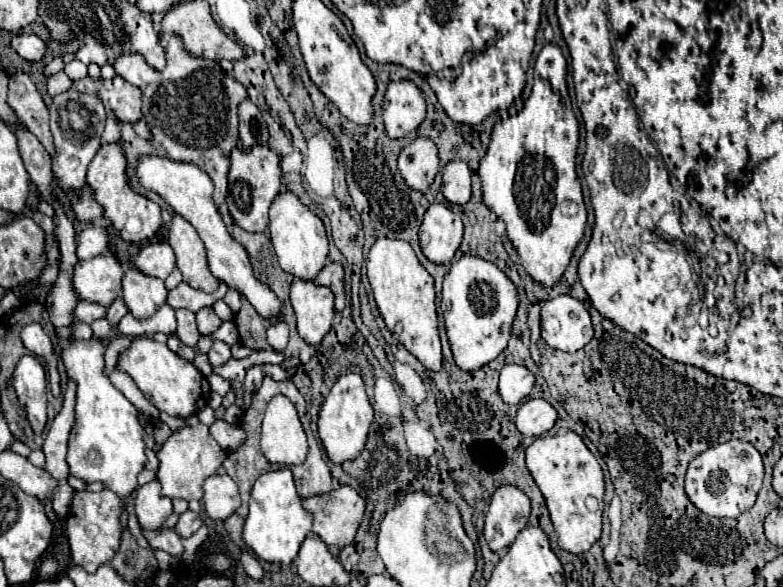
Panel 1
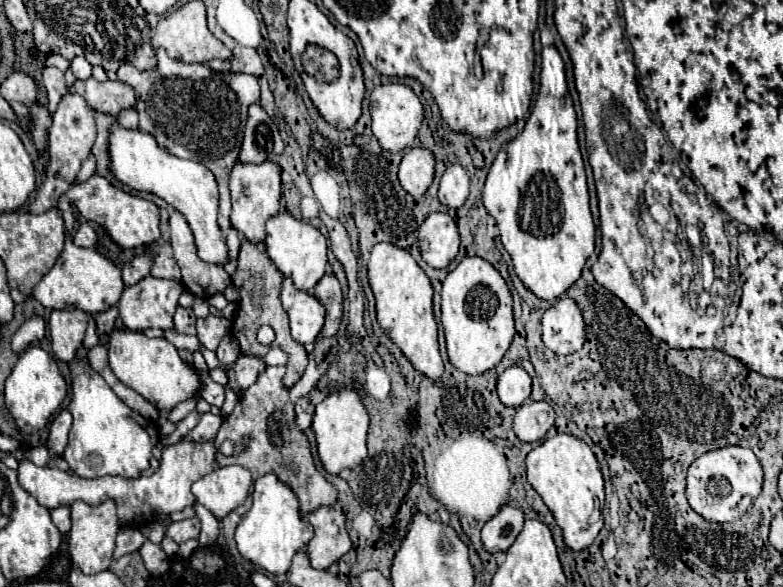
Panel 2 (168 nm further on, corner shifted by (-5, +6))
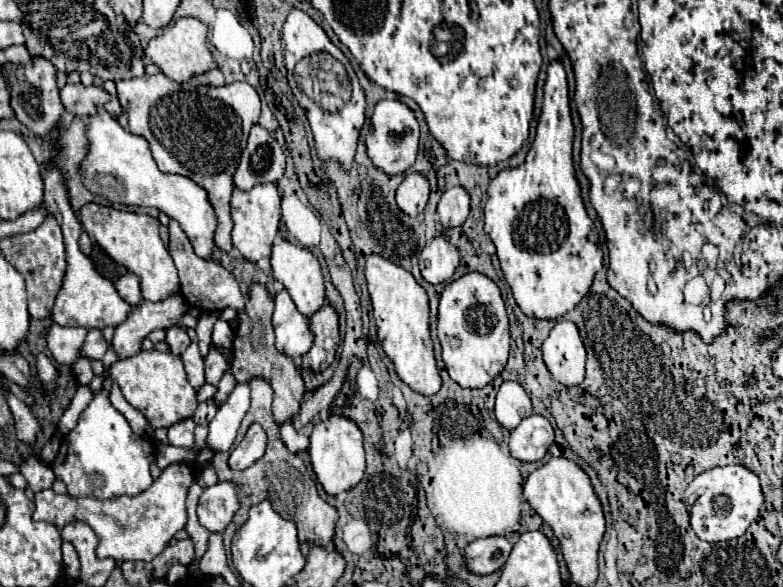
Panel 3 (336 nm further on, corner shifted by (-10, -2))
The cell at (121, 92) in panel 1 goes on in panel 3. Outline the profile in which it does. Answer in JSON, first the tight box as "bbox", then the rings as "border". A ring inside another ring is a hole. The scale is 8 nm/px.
{"bbox":[59,83,123,117],"border":[[[67,83],[59,93],[61,93],[61,105],[69,113],[75,113],[77,117],[93,115],[95,107],[103,107],[113,117],[119,117],[123,113],[117,97],[111,97],[109,93],[105,93],[103,89],[99,89],[95,85],[85,87],[81,83],[77,83],[77,85]]]}

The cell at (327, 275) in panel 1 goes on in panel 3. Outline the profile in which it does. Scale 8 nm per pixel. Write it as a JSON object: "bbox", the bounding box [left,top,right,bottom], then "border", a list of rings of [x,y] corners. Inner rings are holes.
{"bbox":[301,303,339,373],"border":[[[327,303],[309,319],[309,329],[313,333],[313,347],[303,355],[301,367],[313,373],[325,371],[333,359],[339,345],[339,317],[335,309]]]}

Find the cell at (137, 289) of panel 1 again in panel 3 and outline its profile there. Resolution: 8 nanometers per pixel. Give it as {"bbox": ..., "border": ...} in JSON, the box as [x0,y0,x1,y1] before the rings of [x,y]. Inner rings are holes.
{"bbox":[111,295,187,359],"border":[[[173,295],[163,303],[139,303],[133,313],[115,329],[111,349],[117,353],[117,359],[133,357],[141,351],[143,339],[163,327],[171,327],[181,319],[187,305],[181,295]]]}

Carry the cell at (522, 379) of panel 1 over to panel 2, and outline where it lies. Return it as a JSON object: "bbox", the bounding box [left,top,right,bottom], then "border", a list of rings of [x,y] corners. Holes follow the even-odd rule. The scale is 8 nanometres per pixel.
{"bbox":[498,365,532,407],"border":[[[512,365],[498,377],[498,397],[506,407],[520,407],[532,391],[532,377],[520,367]]]}

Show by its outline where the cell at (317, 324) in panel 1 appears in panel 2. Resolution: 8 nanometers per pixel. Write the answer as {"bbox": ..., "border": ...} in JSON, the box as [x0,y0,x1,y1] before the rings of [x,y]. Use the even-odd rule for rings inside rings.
{"bbox":[280,279,326,345],"border":[[[284,279],[280,299],[282,299],[282,307],[290,317],[292,337],[302,345],[314,343],[326,319],[326,309],[320,303],[320,299],[308,291],[296,289],[290,279]]]}

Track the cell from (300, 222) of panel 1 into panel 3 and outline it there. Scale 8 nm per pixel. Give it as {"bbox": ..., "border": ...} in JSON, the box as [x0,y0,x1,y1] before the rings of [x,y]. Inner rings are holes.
{"bbox":[271,237,325,319],"border":[[[281,237],[275,239],[273,243],[273,253],[271,253],[271,267],[273,267],[273,277],[283,283],[285,291],[291,295],[297,311],[301,315],[305,315],[307,319],[317,313],[323,305],[325,305],[325,289],[323,289],[323,273],[321,273],[321,265],[317,261],[317,257],[305,249],[305,247],[297,247]]]}

